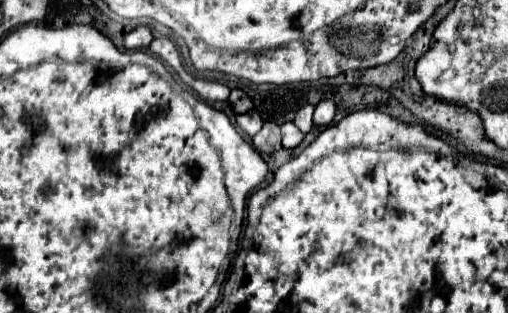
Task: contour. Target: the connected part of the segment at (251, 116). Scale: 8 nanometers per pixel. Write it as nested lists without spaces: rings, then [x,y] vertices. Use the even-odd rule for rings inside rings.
[[[249,110],[245,114],[239,114],[235,120],[237,120],[237,126],[249,136],[255,136],[261,130],[261,126],[263,126],[263,120],[261,120],[257,110]]]

